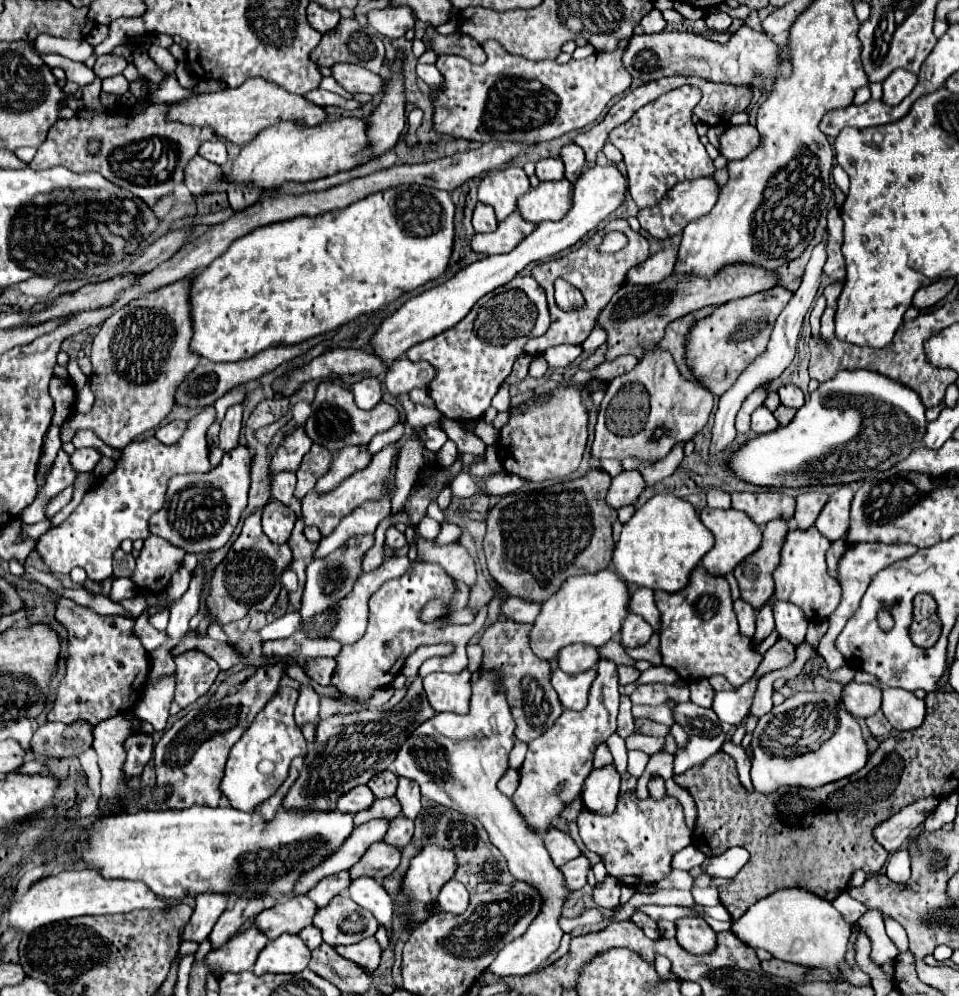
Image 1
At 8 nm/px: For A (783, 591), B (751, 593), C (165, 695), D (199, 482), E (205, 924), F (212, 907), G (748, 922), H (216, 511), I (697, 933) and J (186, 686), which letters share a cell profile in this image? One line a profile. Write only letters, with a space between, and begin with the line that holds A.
A
B
C
D H
E F
G
I
J

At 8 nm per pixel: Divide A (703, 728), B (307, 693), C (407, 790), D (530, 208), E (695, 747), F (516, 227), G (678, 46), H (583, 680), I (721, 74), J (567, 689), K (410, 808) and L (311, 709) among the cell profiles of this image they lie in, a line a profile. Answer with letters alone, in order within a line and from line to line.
A
B L
C K
D
E
F
G I
H J

